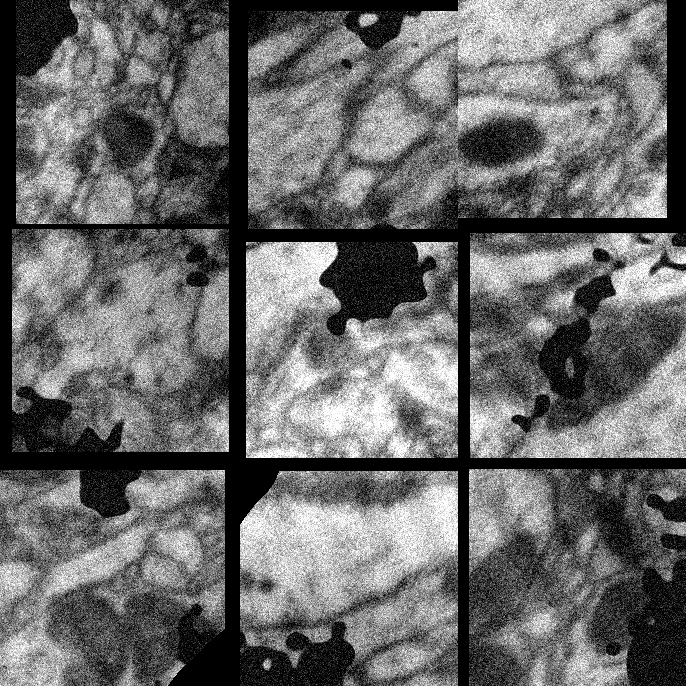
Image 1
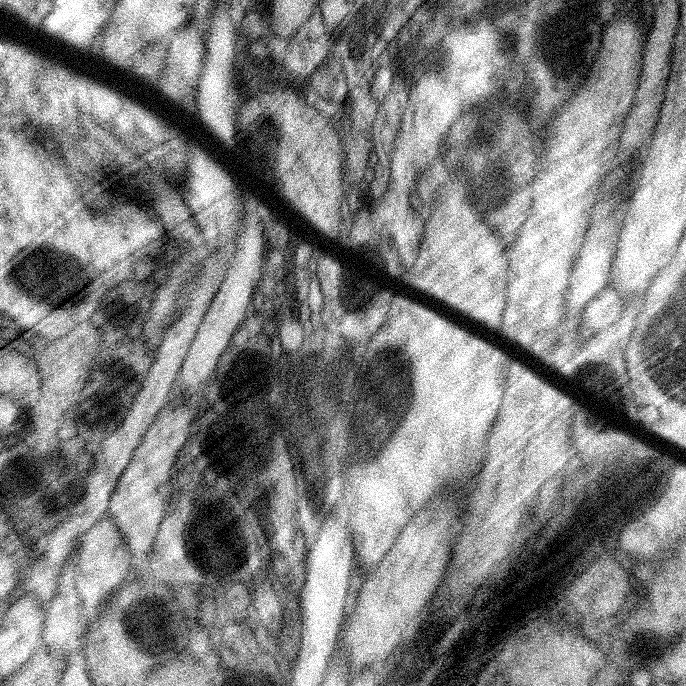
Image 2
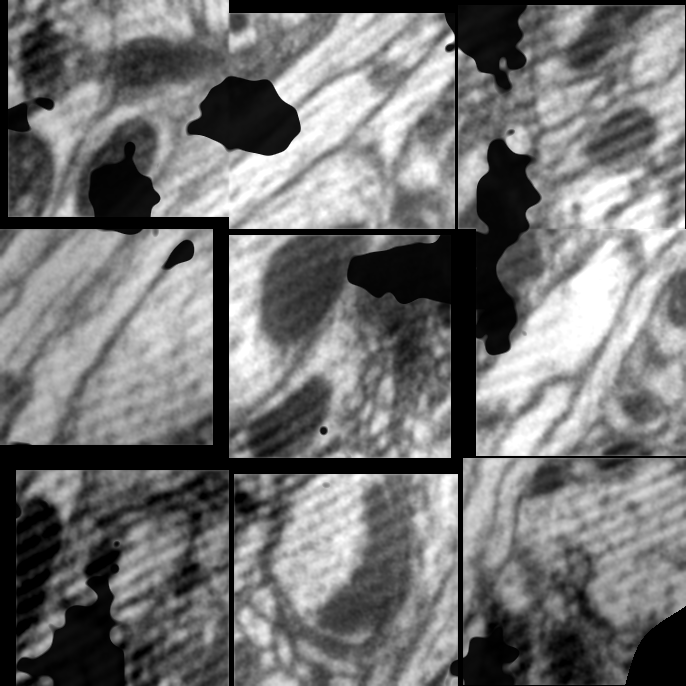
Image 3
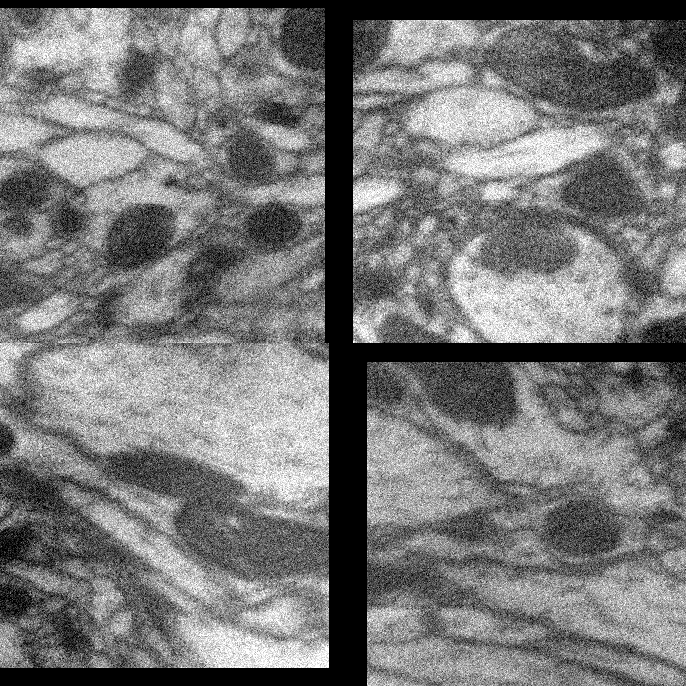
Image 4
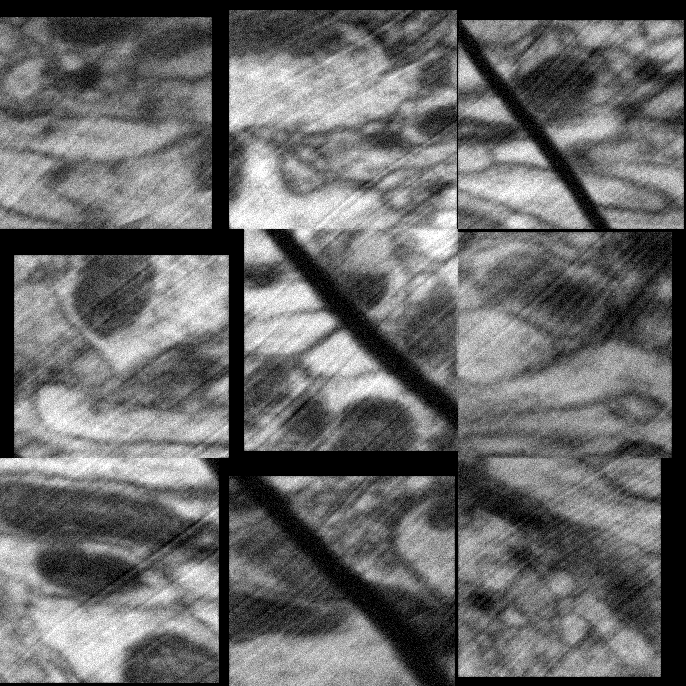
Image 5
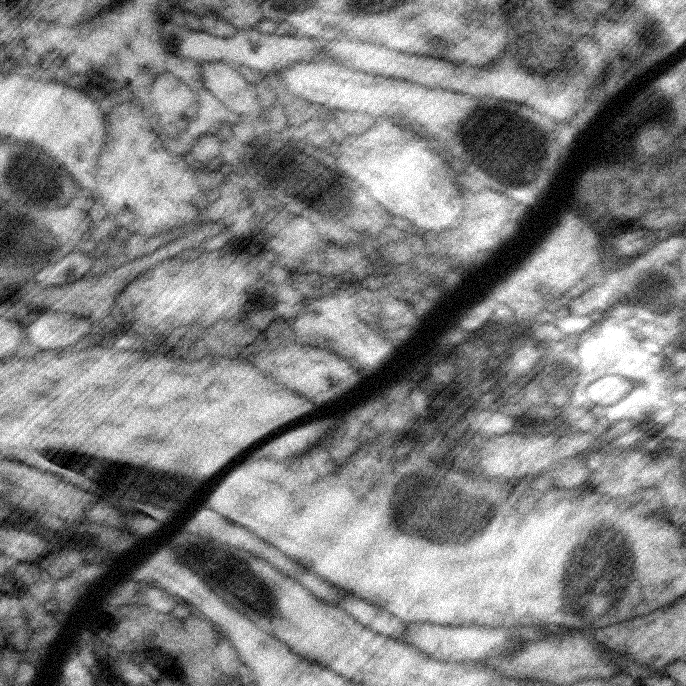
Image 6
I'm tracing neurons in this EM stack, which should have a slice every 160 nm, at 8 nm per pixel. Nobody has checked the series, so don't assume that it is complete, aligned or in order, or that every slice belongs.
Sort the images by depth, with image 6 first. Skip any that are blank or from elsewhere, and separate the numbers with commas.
6, 1, 4, 5, 2, 3

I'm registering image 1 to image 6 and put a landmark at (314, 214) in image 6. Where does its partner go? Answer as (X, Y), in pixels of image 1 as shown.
(662, 174)

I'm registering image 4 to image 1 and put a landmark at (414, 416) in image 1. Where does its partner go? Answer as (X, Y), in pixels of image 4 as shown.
(580, 436)

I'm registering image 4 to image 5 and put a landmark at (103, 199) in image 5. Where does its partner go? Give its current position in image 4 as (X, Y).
(104, 390)

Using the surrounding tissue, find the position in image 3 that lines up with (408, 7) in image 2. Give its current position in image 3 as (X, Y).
(161, 627)

